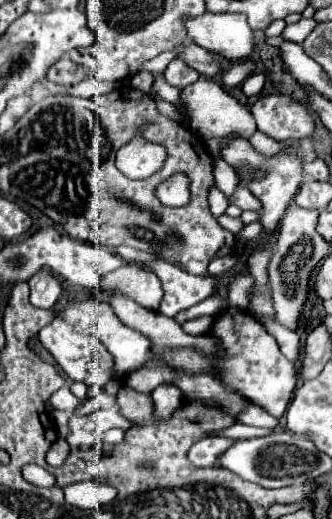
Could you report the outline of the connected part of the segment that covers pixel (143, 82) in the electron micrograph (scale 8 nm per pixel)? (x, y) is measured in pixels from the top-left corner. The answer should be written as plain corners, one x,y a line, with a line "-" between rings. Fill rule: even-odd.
140,72
140,74
136,74
132,80
130,80
130,84
136,88
136,90
142,90
142,92
146,92
146,94
154,94
152,92
152,88
154,88
154,78
156,78
156,74
150,74
150,72

